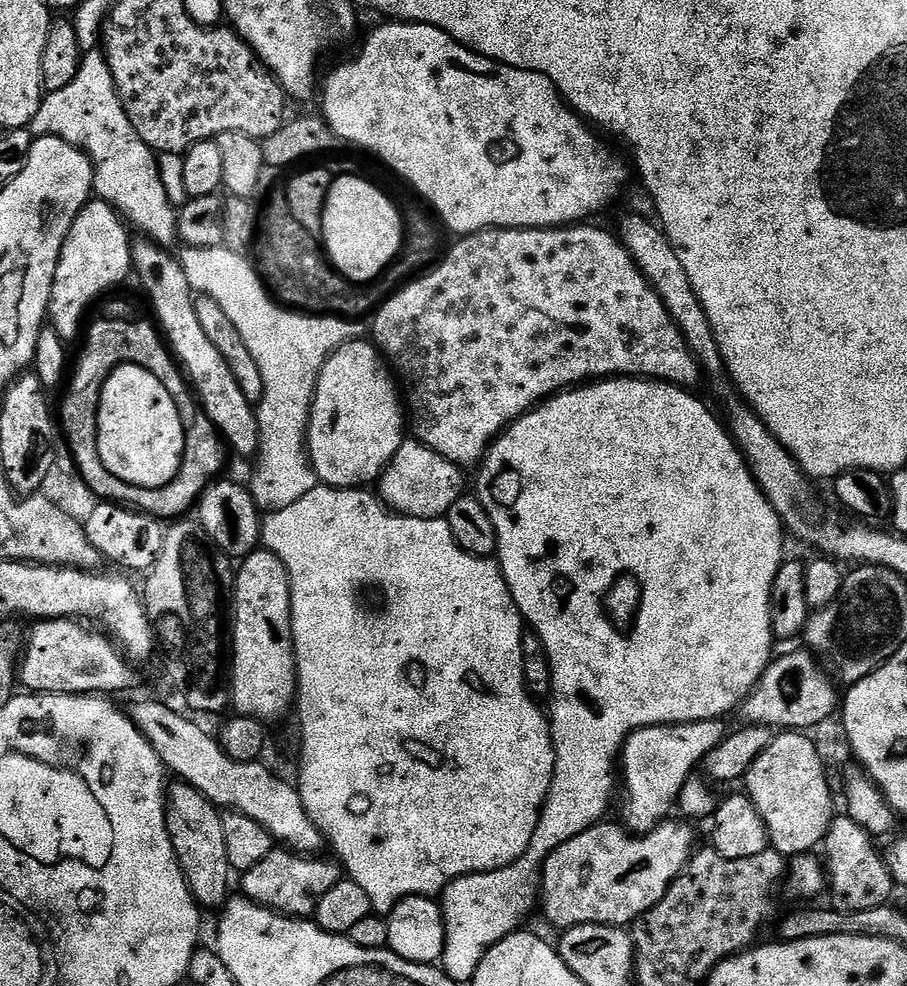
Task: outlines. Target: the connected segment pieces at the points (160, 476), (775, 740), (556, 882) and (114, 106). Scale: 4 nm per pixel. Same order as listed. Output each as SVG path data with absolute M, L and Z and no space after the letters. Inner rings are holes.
M119 364L100 385L100 405L96 411L96 449L104 468L122 482L139 488L161 488L178 474L184 457L186 421L178 414L170 388L162 386L150 370L137 364Z
M796 730L773 735L770 746L758 754L746 777L746 795L754 802L758 814L762 814L762 822L766 822L768 843L785 858L819 849L834 819L834 797L826 782L826 762L808 736L811 735Z
M669 818L645 836L625 830L619 823L595 824L590 830L567 840L558 850L546 858L540 882L540 900L544 904L544 916L559 930L577 928L579 924L631 925L642 914L646 914L670 890L670 886L688 865L688 859L697 847L696 832L687 819Z
M93 50L81 55L80 69L78 74L74 74L74 82L70 82L70 86L62 86L62 90L47 93L41 99L38 110L32 119L30 131L33 137L53 136L59 140L65 140L67 144L72 144L86 153L88 159L92 161L94 173L92 187L99 199L108 201L117 212L122 214L123 219L133 229L136 227L138 231L145 232L148 235L145 237L149 241L160 246L172 246L168 244L175 245L177 243L176 217L178 212L168 200L168 195L164 190L157 153L153 152L150 146L146 146L146 142L142 142L142 138L138 138L138 134L118 98L103 51Z

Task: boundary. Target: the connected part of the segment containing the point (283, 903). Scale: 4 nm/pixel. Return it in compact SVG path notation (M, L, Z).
M274 850L270 854L266 854L266 858L262 858L262 862L258 862L258 866L243 873L243 895L252 903L260 904L263 908L271 909L273 912L281 913L289 918L311 917L315 913L322 894L326 894L326 890L333 888L342 878L341 869L335 863L332 865L328 860L316 859L320 858L313 858L308 854L297 854L291 850Z

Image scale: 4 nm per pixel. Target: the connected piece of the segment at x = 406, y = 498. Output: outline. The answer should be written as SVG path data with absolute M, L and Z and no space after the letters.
M408 438L384 467L378 481L378 495L387 507L402 516L435 520L443 517L455 500L461 499L460 472L457 465L451 464L417 440Z

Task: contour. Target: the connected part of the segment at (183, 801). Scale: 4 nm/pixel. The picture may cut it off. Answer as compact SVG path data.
M183 782L169 787L166 792L166 811L168 833L176 851L182 874L188 883L188 889L201 909L223 909L229 899L228 876L230 869L226 858L226 838L222 834L224 821L221 809L212 804L194 786Z

